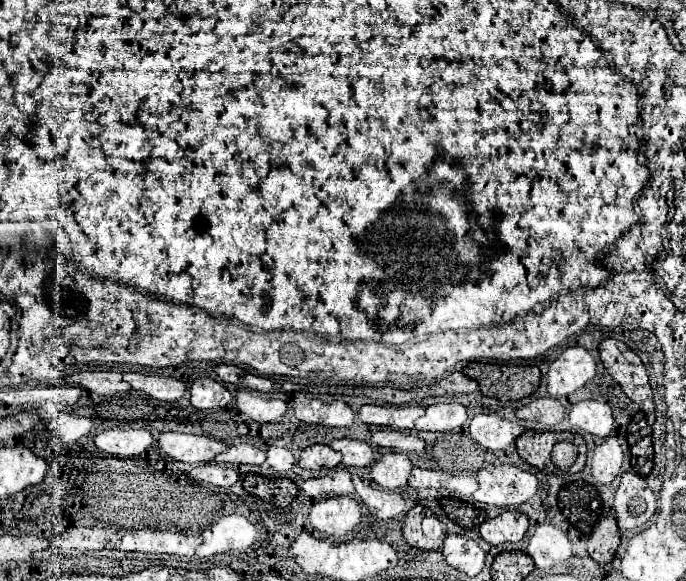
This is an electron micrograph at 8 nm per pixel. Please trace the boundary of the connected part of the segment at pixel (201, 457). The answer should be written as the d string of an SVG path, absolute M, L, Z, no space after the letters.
M161 433L157 443L161 443L161 447L169 453L169 457L175 455L177 461L183 461L189 465L209 463L213 461L215 455L225 453L229 449L225 443L219 443L211 437L185 435L185 433Z

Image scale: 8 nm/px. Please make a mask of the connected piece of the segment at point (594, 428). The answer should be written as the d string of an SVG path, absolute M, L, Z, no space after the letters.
M581 401L571 407L569 425L575 431L587 431L597 437L607 437L613 429L611 407L599 401Z

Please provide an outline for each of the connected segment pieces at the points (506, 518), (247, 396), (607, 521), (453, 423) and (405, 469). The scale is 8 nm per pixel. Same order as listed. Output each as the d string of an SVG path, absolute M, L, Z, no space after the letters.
M507 511L507 513L501 513L499 517L483 523L481 525L481 537L489 545L517 543L523 539L527 527L529 527L529 519L525 513Z
M251 391L237 393L237 407L241 413L249 415L251 419L255 419L259 423L279 421L283 417L283 413L287 411L287 405L283 399L265 399Z
M613 517L601 519L589 537L589 555L593 561L611 563L621 545L621 531Z
M435 403L417 419L415 431L453 431L467 421L467 409L461 403Z
M385 453L373 467L371 475L377 485L383 489L397 489L407 485L407 477L413 469L413 463L405 453Z

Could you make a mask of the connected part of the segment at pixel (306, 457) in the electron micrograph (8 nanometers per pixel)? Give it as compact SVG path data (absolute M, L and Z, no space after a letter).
M311 445L303 449L299 457L299 467L311 469L311 471L325 471L333 469L341 463L341 455L333 451L329 445Z

